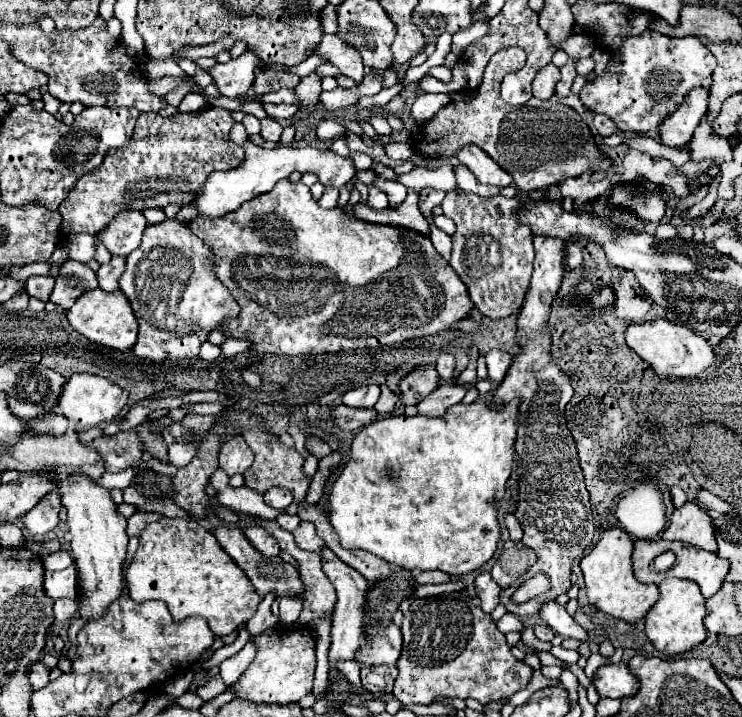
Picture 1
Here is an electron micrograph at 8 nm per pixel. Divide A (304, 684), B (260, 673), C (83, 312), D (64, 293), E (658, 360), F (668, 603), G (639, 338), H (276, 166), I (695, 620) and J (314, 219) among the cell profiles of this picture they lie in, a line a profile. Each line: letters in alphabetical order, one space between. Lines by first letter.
A B
C
D
E G
F I
H
J

